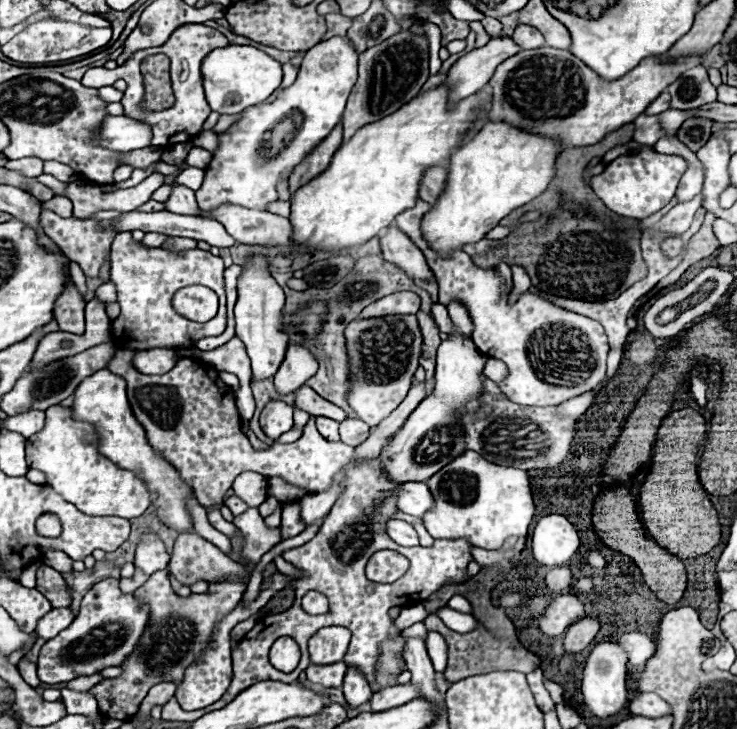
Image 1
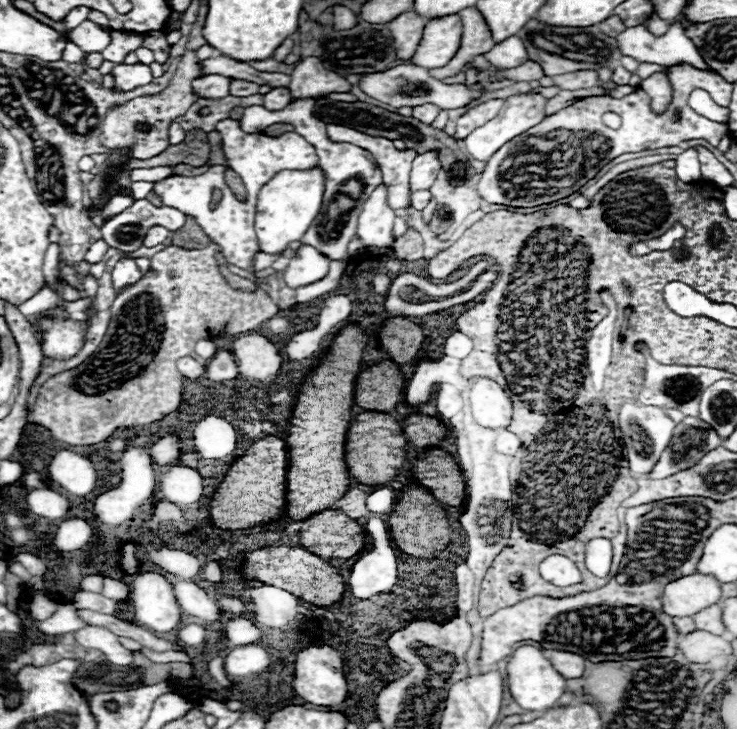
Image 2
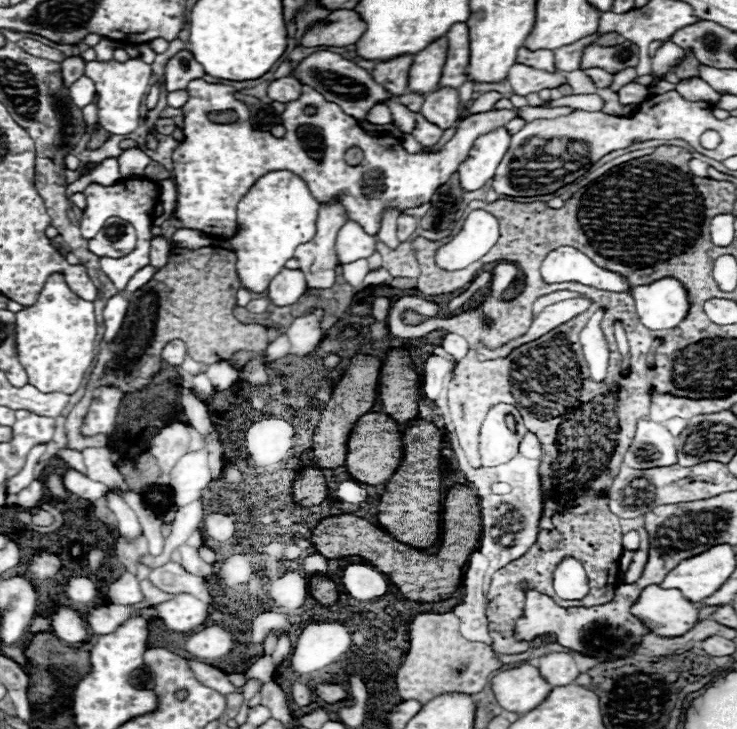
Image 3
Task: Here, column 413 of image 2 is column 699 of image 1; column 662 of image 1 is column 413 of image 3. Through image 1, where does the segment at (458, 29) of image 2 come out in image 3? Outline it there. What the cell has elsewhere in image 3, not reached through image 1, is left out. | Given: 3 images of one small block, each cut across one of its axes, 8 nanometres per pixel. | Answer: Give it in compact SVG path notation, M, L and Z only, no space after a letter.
M442 36L436 40L436 44L428 44L424 52L414 54L412 68L408 72L408 88L418 94L430 94L438 88L442 68L446 62L446 52L448 52L448 40Z

